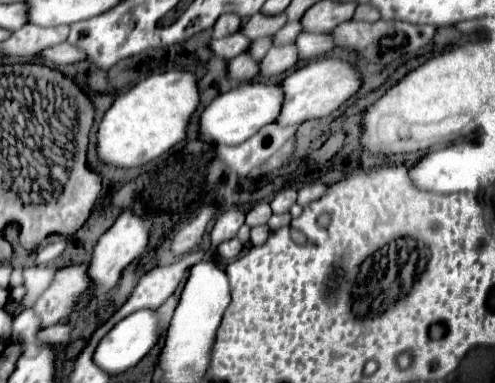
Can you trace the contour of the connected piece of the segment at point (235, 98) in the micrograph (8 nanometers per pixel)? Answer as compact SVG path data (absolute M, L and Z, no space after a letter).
M244 82L238 88L220 94L204 108L200 116L200 134L212 136L214 144L242 144L246 138L254 136L260 128L272 124L284 102L284 92L280 84L260 84L260 82Z

